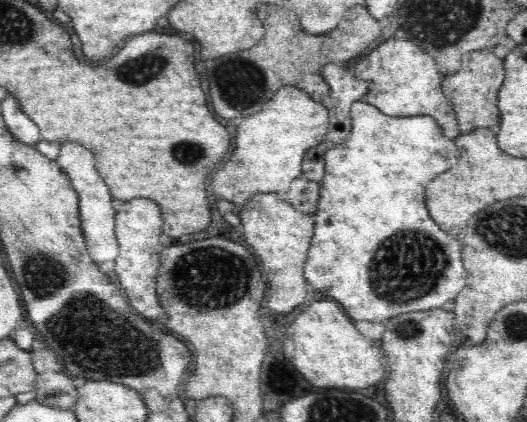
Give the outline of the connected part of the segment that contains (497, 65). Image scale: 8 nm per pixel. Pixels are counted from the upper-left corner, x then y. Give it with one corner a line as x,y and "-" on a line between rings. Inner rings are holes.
492,49
465,53
461,57
460,69
442,81
442,91
454,108
462,134
478,127
486,127
496,134
499,132
501,115
497,106
498,94
505,78
505,67
503,57
498,59
496,55

